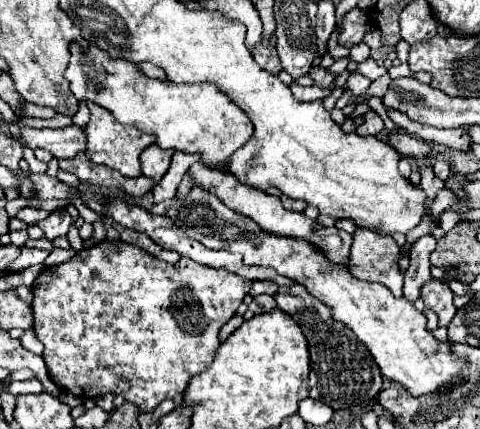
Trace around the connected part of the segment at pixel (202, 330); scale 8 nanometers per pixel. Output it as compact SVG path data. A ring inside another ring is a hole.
M101 241L101 243L95 243L89 249L79 251L71 261L61 263L61 265L53 265L53 267L45 267L41 271L41 275L33 283L33 295L35 295L33 303L31 303L33 317L35 317L33 331L35 331L37 339L45 345L43 359L45 359L47 371L49 371L51 379L63 391L73 393L77 397L91 397L91 399L95 399L99 395L105 395L105 393L123 395L127 401L133 401L139 407L141 413L145 413L145 411L153 411L163 399L173 399L177 403L181 401L191 377L195 373L205 371L209 367L209 361L213 361L213 357L217 355L219 329L237 313L239 305L243 303L245 295L249 293L249 287L251 287L249 279L241 279L235 273L229 273L225 269L213 269L213 267L201 265L201 263L185 259L185 257L179 263L171 265L171 263L165 263L165 261L141 251L135 245L127 245L123 241Z

